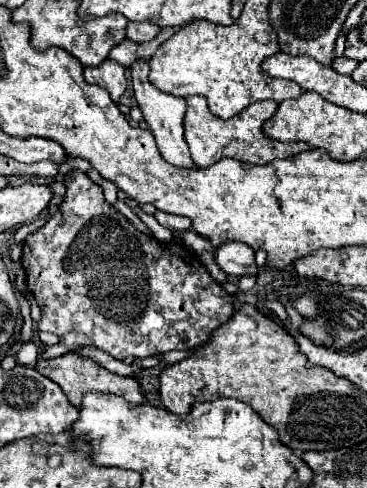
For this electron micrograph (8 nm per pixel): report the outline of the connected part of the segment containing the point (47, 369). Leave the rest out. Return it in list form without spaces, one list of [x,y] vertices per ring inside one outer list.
[[[77,352],[63,354],[63,356],[53,358],[53,360],[49,360],[49,362],[47,362],[47,360],[37,360],[37,362],[35,362],[35,370],[41,372],[41,376],[51,378],[55,384],[59,384],[59,388],[63,390],[63,394],[67,396],[67,400],[69,400],[75,408],[79,408],[79,402],[81,402],[83,394],[89,392],[89,390],[109,392],[109,394],[115,394],[115,396],[125,398],[125,400],[131,402],[131,404],[147,402],[145,396],[143,396],[141,390],[139,390],[139,382],[137,382],[137,380],[133,380],[133,378],[129,378],[129,376],[123,378],[123,376],[119,376],[119,374],[113,374],[113,372],[109,372],[107,368],[103,368],[101,364],[97,364],[95,360],[85,358],[85,356],[77,354]]]

